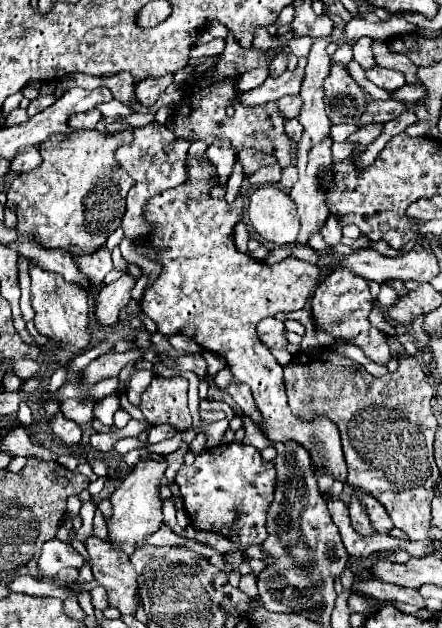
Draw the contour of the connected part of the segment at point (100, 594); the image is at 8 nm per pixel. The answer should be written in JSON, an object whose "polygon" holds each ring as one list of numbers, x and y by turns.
{"polygon":[[102,585,94,587,94,589,90,591,90,595,92,595,92,605,94,605,96,609,104,609,104,607,108,607,108,599,106,599,106,589,104,589]]}

